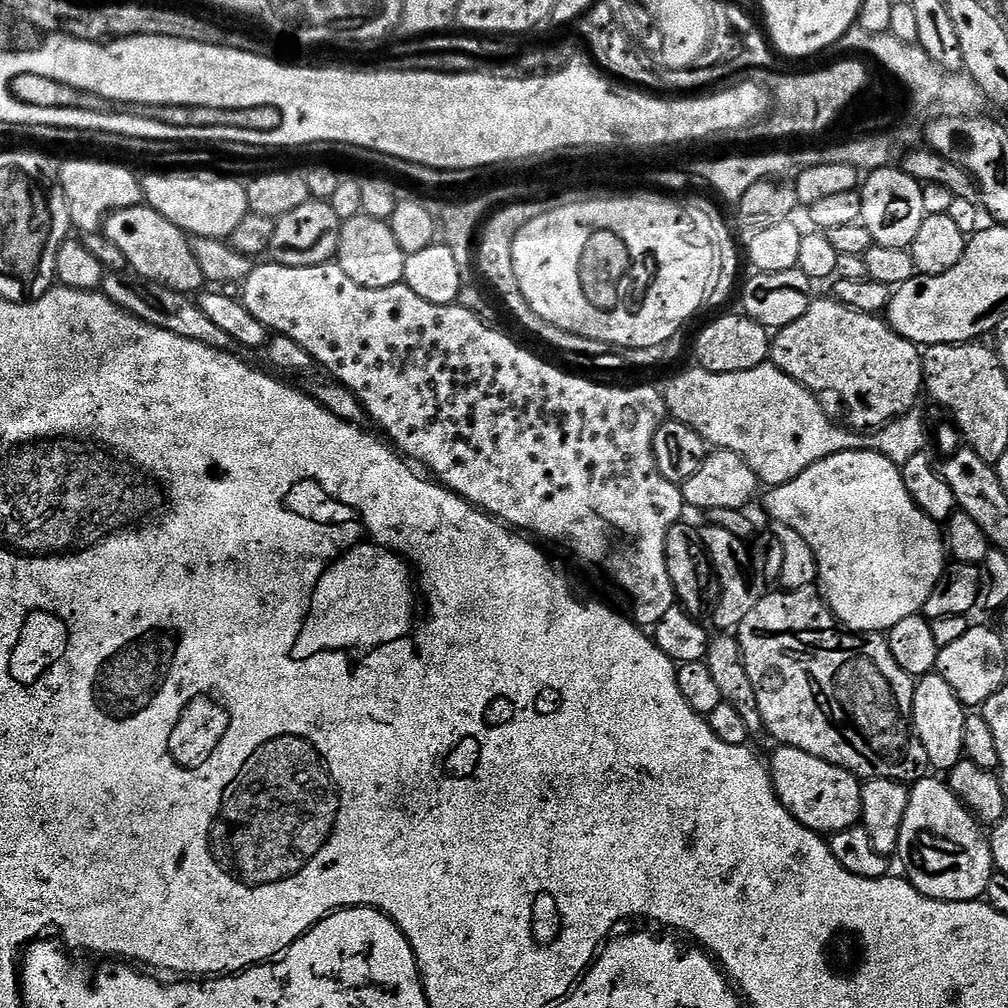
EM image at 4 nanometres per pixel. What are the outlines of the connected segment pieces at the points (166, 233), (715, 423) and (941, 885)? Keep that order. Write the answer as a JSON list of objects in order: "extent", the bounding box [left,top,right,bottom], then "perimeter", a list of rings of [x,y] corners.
[{"extent":[102,203,205,294],"perimeter":[[[139,203],[133,208],[111,212],[102,225],[102,235],[114,247],[122,250],[125,265],[133,268],[141,276],[141,281],[165,284],[175,292],[185,294],[199,293],[205,287],[202,266],[198,266],[198,258],[192,253],[189,237],[153,208]]]},{"extent":[662,362,865,486],"perimeter":[[[770,362],[760,364],[754,370],[730,374],[707,372],[702,367],[692,366],[689,372],[674,377],[669,382],[668,389],[663,389],[662,395],[671,419],[693,428],[713,449],[739,454],[764,486],[785,484],[798,478],[798,474],[802,474],[810,466],[822,462],[822,458],[865,447],[864,440],[860,437],[863,435],[847,427],[839,428],[838,425],[831,424],[823,406],[816,401],[819,399]]]},{"extent":[898,779,994,902],"perimeter":[[[917,779],[911,785],[906,806],[906,818],[902,818],[898,856],[899,859],[908,860],[906,879],[922,895],[929,896],[931,900],[949,900],[950,902],[980,900],[984,896],[984,891],[994,871],[992,845],[989,837],[985,833],[984,836],[980,833],[982,828],[976,817],[952,793],[951,788],[943,779],[924,779]]]}]

